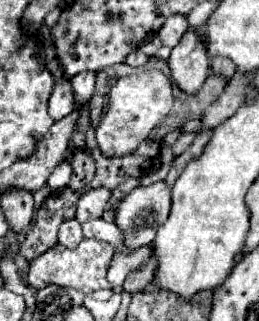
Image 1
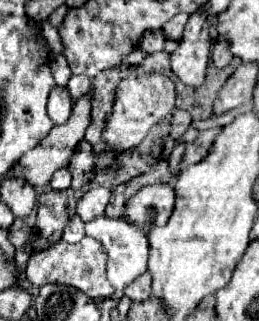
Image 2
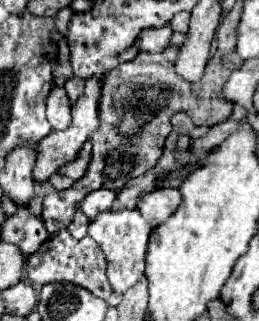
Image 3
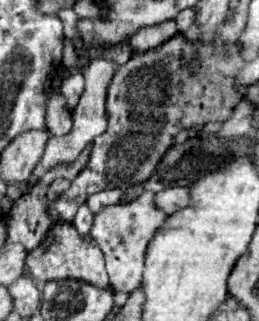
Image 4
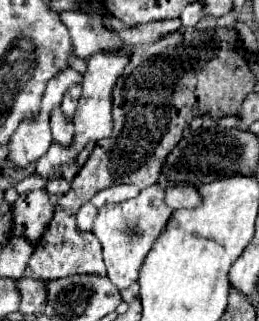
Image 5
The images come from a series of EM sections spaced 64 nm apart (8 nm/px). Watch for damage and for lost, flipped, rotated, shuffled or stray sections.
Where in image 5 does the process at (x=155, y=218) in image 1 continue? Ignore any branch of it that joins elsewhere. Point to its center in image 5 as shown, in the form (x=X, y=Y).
(x=180, y=197)

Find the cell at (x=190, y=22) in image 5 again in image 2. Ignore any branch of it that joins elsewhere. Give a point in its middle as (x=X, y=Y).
(x=173, y=30)

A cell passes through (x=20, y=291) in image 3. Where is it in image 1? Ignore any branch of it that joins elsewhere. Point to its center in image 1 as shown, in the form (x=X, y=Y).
(x=6, y=309)

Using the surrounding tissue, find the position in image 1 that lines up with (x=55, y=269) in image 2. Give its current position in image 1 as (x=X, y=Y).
(x=55, y=269)

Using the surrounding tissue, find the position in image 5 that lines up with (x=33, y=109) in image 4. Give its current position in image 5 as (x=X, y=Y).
(x=33, y=109)

